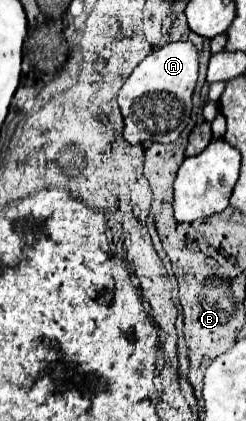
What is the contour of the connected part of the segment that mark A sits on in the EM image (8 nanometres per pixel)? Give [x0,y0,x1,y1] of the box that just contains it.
[117,42,197,144]

